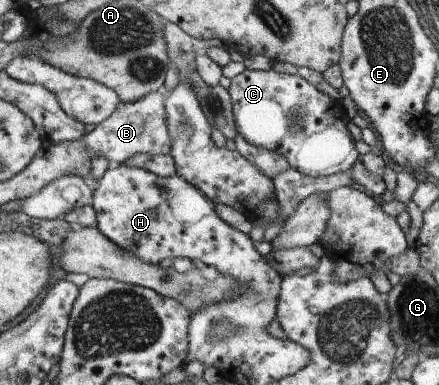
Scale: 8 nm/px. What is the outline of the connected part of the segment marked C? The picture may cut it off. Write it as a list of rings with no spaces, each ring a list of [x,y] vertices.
[[[248,70],[236,75],[228,94],[233,102],[237,133],[255,147],[283,156],[293,169],[311,177],[334,176],[350,171],[360,159],[346,123],[336,115],[338,103],[300,75],[270,70]]]

